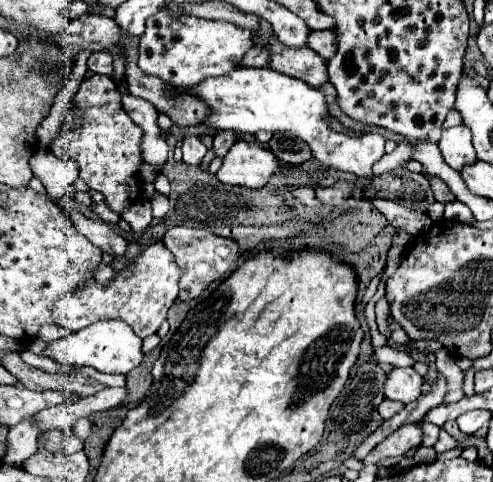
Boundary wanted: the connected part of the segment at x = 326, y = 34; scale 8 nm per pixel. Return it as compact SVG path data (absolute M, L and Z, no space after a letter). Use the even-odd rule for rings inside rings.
M312 31L308 37L308 47L320 53L324 59L332 57L336 53L336 33L330 31Z

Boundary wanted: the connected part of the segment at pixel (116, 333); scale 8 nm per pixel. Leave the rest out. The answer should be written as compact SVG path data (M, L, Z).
M96 321L90 327L84 327L76 333L66 335L64 339L48 343L46 357L72 367L94 367L102 373L128 373L136 367L140 367L144 353L142 353L142 339L136 337L130 325L124 325L124 321Z

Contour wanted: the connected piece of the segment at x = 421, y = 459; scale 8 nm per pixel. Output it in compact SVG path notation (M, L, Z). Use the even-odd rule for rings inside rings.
M420 446L413 459L416 462L415 464L432 463L436 460L436 457L437 454L433 447Z

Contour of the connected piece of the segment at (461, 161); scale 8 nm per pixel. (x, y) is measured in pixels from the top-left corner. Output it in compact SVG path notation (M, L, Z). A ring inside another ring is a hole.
M466 125L444 129L438 147L446 163L456 171L460 171L466 163L476 161L476 151L472 149L472 131Z

